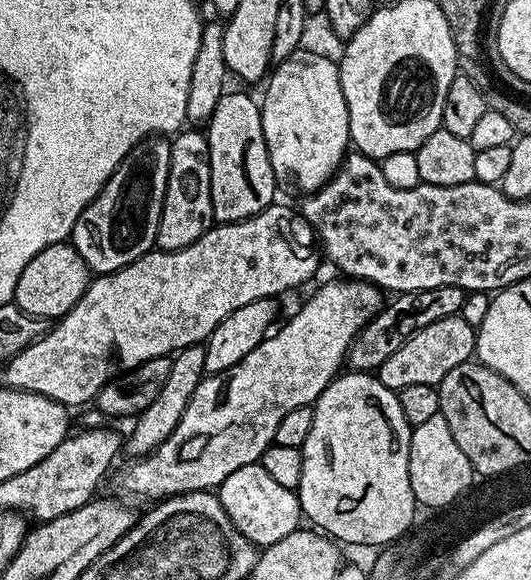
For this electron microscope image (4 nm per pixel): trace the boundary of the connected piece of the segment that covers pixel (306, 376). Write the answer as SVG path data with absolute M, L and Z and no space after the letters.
M351 278L336 279L340 280L332 280L329 284L322 285L284 325L281 323L275 331L265 336L263 342L257 348L250 350L250 354L246 354L246 358L242 358L242 362L238 362L233 368L225 372L205 375L200 385L194 390L193 397L190 398L185 408L185 413L182 414L181 421L178 422L178 426L174 427L174 432L147 456L133 459L131 462L128 462L132 464L126 465L120 473L118 473L119 471L115 473L115 476L117 475L117 490L125 492L128 496L141 496L144 500L152 500L148 502L159 502L170 496L181 496L183 492L206 492L219 489L220 484L226 482L226 478L230 478L230 474L234 474L234 470L242 470L242 466L257 463L260 455L274 443L276 431L278 430L278 422L282 422L282 418L286 418L286 414L290 414L290 410L298 410L299 408L315 405L316 399L322 394L322 390L326 390L328 383L336 379L338 373L345 367L350 342L368 325L369 320L382 307L382 299L380 300L382 292L375 284L370 284L367 280L354 280Z

